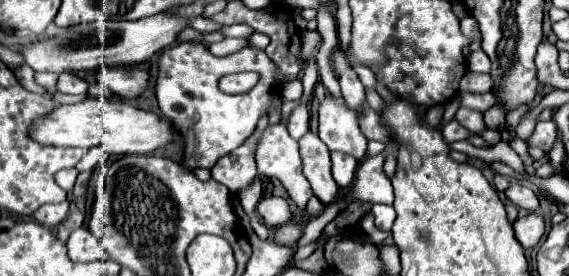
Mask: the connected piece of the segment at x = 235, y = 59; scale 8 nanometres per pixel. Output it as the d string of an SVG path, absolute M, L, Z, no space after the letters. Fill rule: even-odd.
M177 44L177 46L173 46L173 48L167 48L164 50L158 61L159 72L155 85L155 95L157 88L157 102L159 102L158 106L161 111L161 114L169 120L169 124L173 124L173 128L179 132L179 136L183 138L183 168L187 168L187 170L197 170L197 168L213 168L215 166L215 162L221 158L221 156L227 156L227 154L231 154L235 148L239 148L249 136L253 136L253 132L255 132L255 128L257 128L257 120L259 120L259 116L267 110L267 104L269 104L269 98L271 98L271 94L275 92L275 80L271 80L271 72L275 72L275 66L271 66L271 60L267 60L267 54L263 52L263 50L253 50L253 48L249 48L249 46L245 46L245 48L241 48L239 52L233 52L233 54L229 54L229 56L223 56L223 58L217 58L217 56L213 56L209 50L207 50L207 46L205 44ZM245 70L253 70L253 72L257 72L261 78L259 78L259 82L249 90L249 92L245 92L245 94L225 94L225 92L221 92L219 90L219 86L217 86L217 82L219 82L219 78L221 76L225 76L225 74L231 74L231 72L245 72Z

